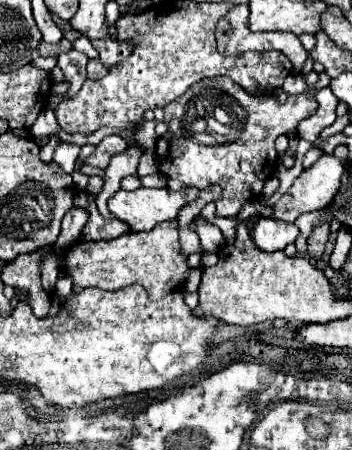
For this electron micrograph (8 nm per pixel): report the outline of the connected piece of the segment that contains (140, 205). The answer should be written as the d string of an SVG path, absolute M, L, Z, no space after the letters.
M140 187L136 191L124 191L124 189L120 189L108 201L108 209L114 213L116 219L128 223L132 231L150 231L152 227L156 227L162 221L176 219L178 211L186 203L192 203L198 195L200 195L200 189L196 189L196 187L182 187L180 191L174 191L174 189L168 189L168 187L162 187L162 189L146 189L146 187Z

